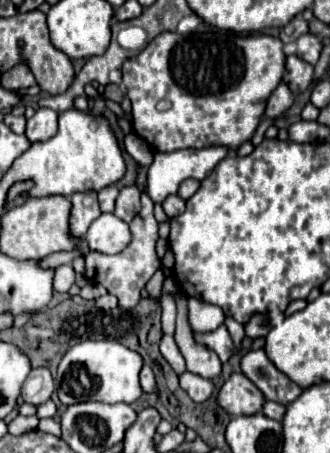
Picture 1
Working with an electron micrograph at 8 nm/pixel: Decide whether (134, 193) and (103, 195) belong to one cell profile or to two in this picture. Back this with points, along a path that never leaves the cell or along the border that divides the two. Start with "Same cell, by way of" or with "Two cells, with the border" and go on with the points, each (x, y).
Two cells, with the border (113, 213), (113, 211), (115, 210), (116, 198), (119, 194), (119, 189)

